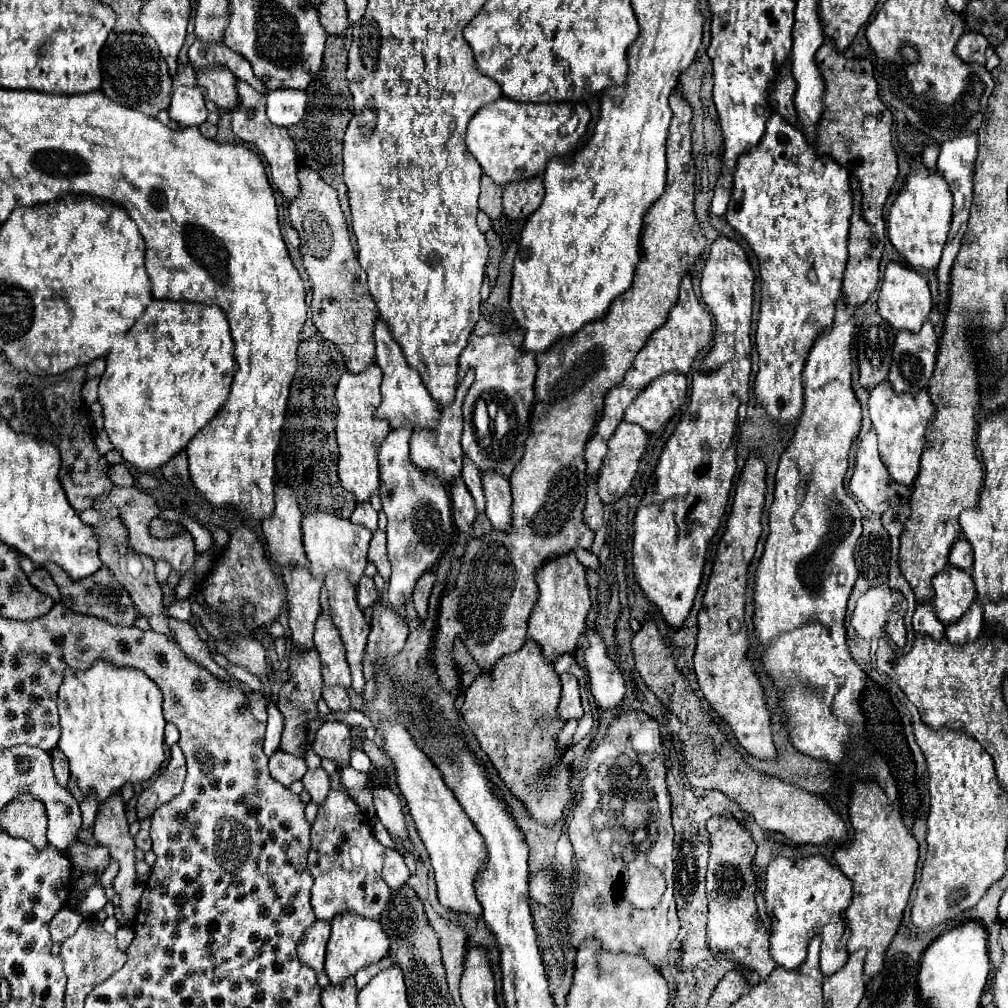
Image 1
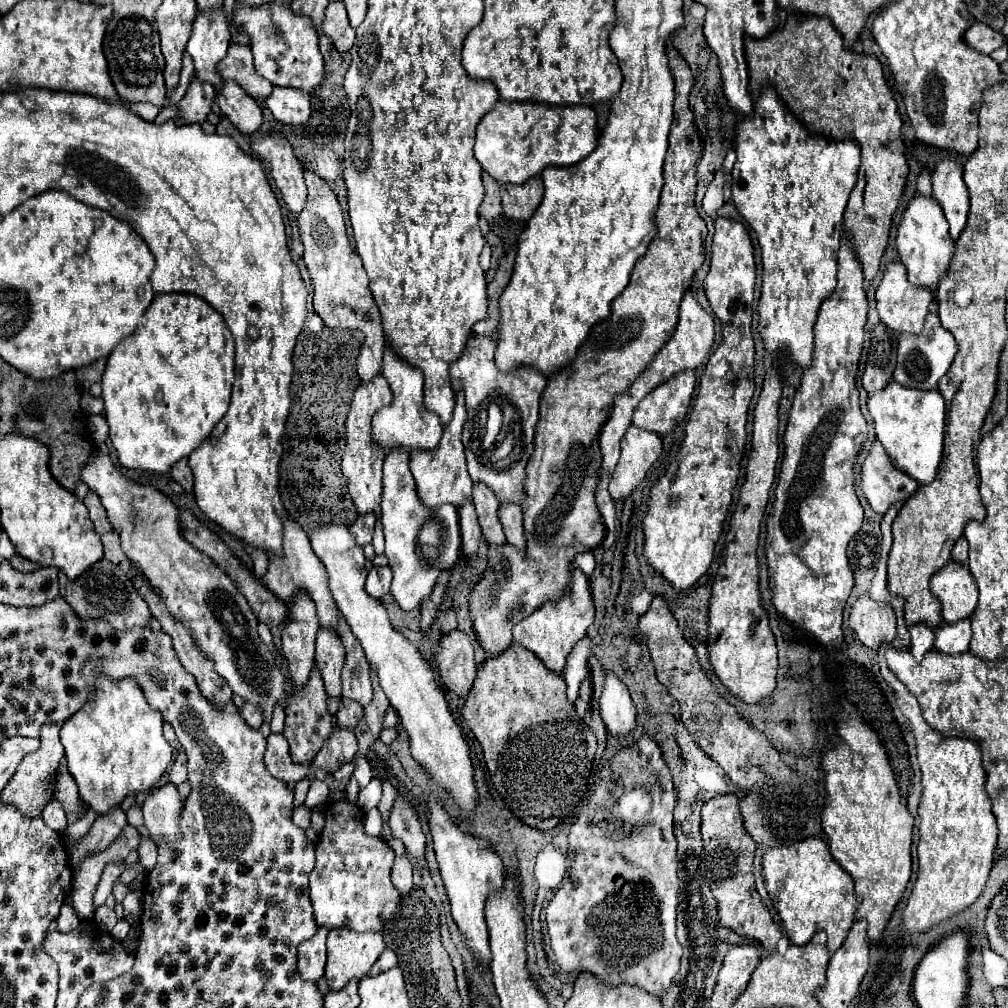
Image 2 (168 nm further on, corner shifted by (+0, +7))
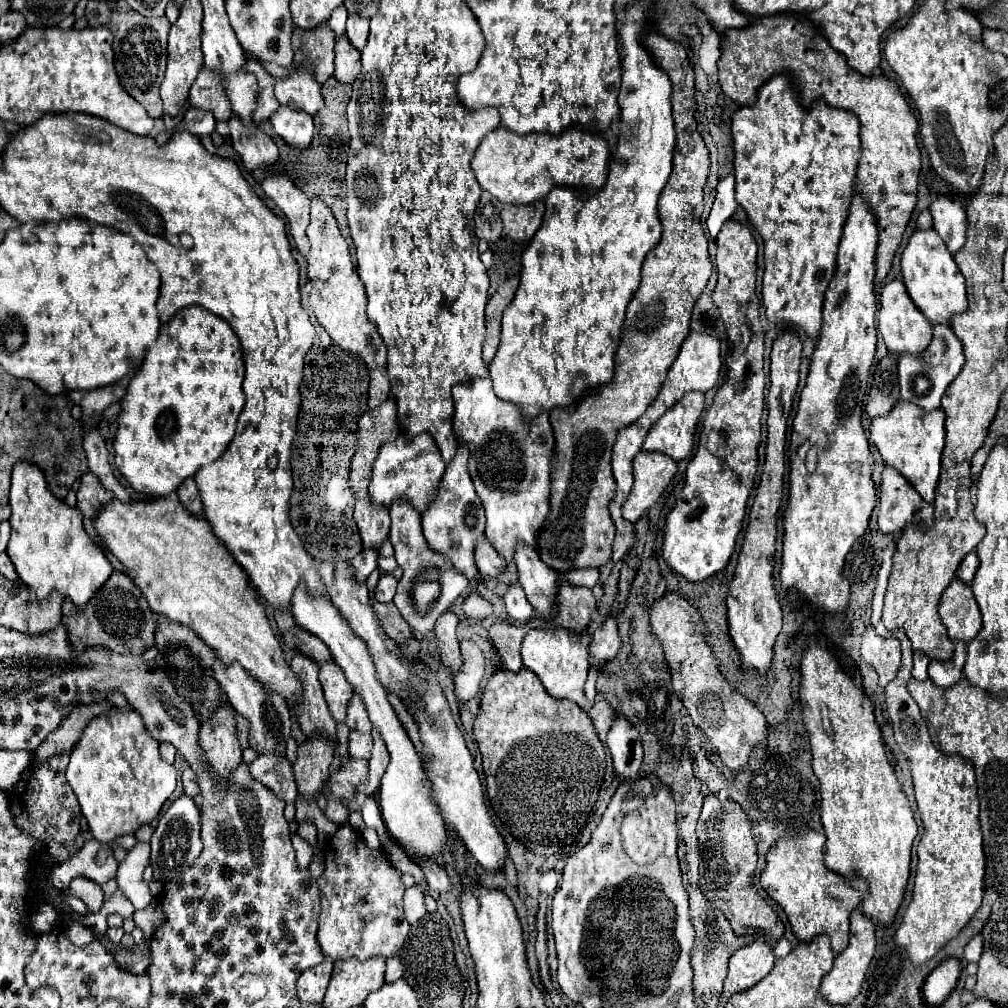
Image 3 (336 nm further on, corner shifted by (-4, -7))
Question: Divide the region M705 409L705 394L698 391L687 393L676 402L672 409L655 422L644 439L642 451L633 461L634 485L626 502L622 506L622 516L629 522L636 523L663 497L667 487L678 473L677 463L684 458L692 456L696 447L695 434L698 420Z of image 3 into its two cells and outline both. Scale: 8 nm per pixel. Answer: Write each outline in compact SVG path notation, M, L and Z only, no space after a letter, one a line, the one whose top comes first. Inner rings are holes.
M687 393L655 422L655 426L652 426L644 439L643 449L647 452L666 454L677 462L692 456L696 447L696 426L698 420L704 416L704 409L704 393Z
M642 451L633 461L634 485L622 506L622 516L636 523L663 497L678 473L677 461L666 454Z

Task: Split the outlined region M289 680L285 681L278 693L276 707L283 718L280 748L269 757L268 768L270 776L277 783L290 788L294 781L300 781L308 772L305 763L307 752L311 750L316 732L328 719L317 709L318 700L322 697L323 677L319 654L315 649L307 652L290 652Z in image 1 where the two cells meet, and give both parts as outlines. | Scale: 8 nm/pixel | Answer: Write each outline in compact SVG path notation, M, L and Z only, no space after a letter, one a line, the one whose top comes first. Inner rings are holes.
M311 649L307 652L290 652L289 657L290 678L282 685L282 689L280 689L280 693L278 693L278 701L275 703L278 711L281 713L281 718L283 718L283 731L281 731L280 749L282 751L286 751L288 754L296 755L297 758L307 758L307 752L311 750L316 732L328 719L327 717L323 717L316 707L316 703L318 703L318 700L322 697L323 691L321 662L319 654L315 649Z
M280 748L269 757L268 768L270 776L286 788L294 781L300 781L309 770L305 758L297 758Z

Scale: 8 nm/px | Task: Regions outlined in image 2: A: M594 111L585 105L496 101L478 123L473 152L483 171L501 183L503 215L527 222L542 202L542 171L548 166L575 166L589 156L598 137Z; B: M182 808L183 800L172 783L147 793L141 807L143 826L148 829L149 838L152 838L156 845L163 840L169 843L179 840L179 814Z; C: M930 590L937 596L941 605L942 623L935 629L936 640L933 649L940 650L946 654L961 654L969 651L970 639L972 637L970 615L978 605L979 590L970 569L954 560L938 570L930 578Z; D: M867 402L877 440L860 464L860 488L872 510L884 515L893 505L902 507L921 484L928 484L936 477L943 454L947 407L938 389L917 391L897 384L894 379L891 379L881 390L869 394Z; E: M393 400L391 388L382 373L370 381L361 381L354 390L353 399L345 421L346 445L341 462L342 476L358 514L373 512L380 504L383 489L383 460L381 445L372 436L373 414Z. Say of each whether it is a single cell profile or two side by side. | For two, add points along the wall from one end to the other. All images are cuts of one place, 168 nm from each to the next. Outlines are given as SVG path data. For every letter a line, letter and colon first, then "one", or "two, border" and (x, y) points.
A: two, border (540, 175), (536, 174), (522, 183), (501, 183)
B: one
C: two, border (969, 618), (966, 617), (953, 622), (942, 622)
D: two, border (877, 438), (889, 460), (920, 484)
E: one

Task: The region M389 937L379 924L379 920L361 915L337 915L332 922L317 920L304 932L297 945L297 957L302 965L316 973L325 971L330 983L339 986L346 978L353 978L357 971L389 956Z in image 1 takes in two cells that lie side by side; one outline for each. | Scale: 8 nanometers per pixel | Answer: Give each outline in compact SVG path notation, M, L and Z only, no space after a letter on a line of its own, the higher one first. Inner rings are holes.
M337 915L331 922L331 935L325 953L324 971L332 985L339 986L346 978L353 978L357 971L389 956L389 937L379 924L379 920L361 915Z
M317 920L304 932L297 945L297 957L302 965L316 973L324 971L325 953L331 935L331 922Z

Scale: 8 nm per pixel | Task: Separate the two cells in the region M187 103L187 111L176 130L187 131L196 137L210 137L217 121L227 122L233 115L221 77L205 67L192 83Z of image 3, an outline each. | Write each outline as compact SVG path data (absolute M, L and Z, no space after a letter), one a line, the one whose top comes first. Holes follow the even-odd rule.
M205 67L192 83L187 103L189 107L208 111L216 121L227 122L233 115L221 77Z
M187 106L182 122L176 130L187 131L196 137L211 136L215 131L216 119L208 111Z

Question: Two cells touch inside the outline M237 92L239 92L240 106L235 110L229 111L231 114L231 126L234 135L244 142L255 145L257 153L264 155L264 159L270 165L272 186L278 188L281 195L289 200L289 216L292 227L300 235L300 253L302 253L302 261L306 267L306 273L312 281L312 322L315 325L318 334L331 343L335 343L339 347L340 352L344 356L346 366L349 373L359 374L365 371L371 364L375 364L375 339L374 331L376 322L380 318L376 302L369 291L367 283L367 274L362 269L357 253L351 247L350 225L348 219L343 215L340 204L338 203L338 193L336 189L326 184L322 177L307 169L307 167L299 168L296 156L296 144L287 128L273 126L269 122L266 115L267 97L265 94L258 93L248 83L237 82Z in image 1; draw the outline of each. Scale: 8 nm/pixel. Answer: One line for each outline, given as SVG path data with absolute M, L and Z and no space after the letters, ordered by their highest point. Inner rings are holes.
M239 81L237 82L237 92L239 92L240 106L229 111L234 135L238 140L244 142L244 145L248 143L255 145L257 153L264 155L264 159L270 165L272 186L278 188L285 199L289 201L296 199L301 191L297 177L299 163L296 156L296 144L287 128L273 126L273 123L269 122L266 115L267 97L265 94L258 93L248 83Z
M299 168L297 177L300 182L300 194L289 205L289 216L292 227L300 235L300 253L302 261L306 267L306 273L312 281L312 322L315 325L318 334L331 343L339 347L344 356L349 373L359 374L365 371L371 364L375 364L375 339L374 331L376 322L380 318L376 302L369 291L367 283L367 274L362 269L357 253L351 247L350 225L348 219L343 215L340 204L338 203L338 193L336 189L326 184L322 177L307 169Z

